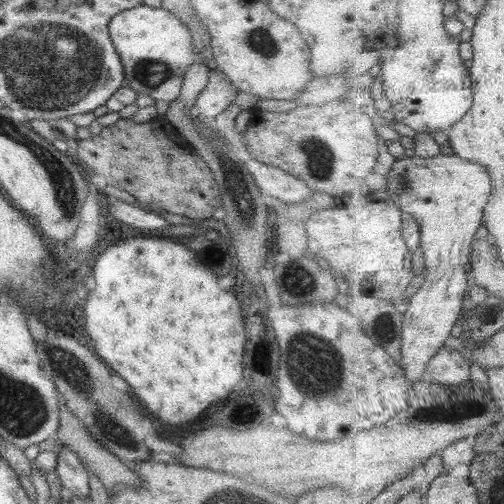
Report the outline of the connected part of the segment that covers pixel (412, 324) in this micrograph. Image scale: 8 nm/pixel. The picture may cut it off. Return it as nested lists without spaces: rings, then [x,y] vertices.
[[[439,153],[433,158],[421,158],[414,154],[412,157],[406,156],[403,160],[389,161],[384,174],[387,176],[388,189],[383,192],[383,196],[397,204],[403,213],[409,212],[421,226],[421,249],[424,253],[424,268],[428,274],[420,289],[410,297],[409,308],[404,312],[402,359],[399,362],[406,372],[406,377],[411,382],[417,382],[425,374],[430,360],[451,339],[453,326],[464,314],[463,296],[467,290],[467,279],[471,278],[471,273],[465,270],[465,266],[470,264],[469,254],[476,234],[484,225],[484,212],[493,191],[493,181],[485,166],[454,153]]]

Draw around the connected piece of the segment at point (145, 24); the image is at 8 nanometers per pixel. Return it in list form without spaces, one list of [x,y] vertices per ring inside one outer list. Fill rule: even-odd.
[[[141,4],[118,12],[109,19],[108,35],[123,67],[120,86],[131,88],[137,95],[146,94],[155,101],[170,103],[177,99],[185,69],[190,64],[204,62],[204,57],[194,52],[186,26],[163,8]]]

